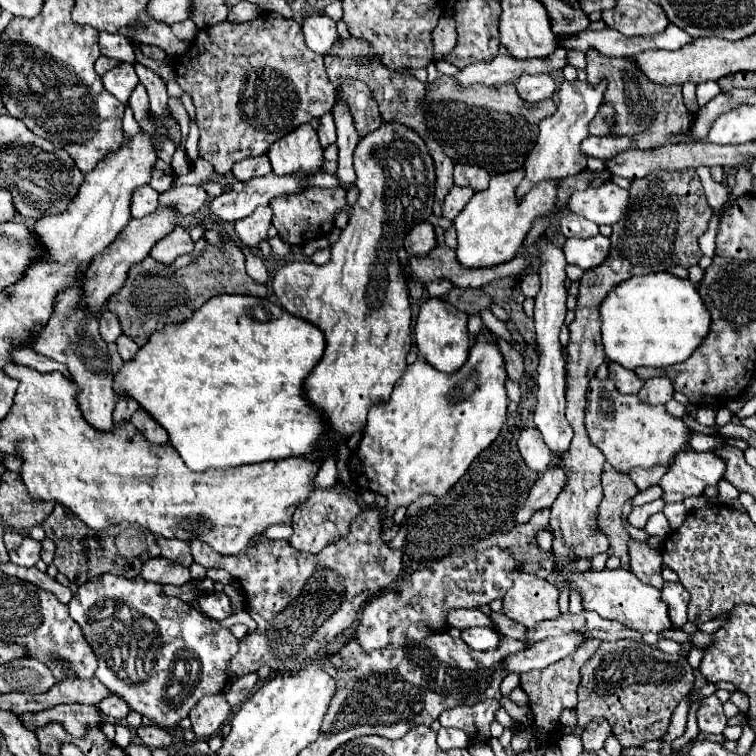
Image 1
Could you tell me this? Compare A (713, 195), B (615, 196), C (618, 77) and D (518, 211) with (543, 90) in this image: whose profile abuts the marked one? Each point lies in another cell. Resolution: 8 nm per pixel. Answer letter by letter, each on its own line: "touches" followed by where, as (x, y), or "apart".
A: apart
B: apart
C: apart
D: apart

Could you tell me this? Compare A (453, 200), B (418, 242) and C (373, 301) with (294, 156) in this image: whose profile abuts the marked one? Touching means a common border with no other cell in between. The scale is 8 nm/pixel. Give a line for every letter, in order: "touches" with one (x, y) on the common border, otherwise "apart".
A: apart
B: apart
C: apart

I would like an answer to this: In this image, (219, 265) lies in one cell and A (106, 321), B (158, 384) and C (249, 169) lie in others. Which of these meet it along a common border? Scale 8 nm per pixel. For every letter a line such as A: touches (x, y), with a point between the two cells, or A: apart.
A: touches (118, 319)
B: touches (202, 305)
C: apart

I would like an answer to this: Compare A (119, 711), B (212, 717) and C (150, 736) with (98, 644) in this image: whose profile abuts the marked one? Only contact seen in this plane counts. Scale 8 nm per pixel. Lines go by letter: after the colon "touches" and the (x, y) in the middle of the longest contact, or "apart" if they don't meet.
A: touches (121, 699)
B: touches (201, 698)
C: touches (159, 726)

